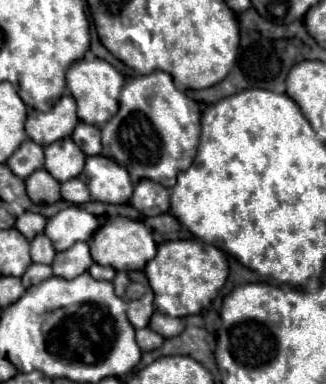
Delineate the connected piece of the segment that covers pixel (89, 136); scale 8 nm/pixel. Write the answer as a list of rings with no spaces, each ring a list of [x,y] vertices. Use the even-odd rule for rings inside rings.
[[[79,122],[73,136],[75,144],[87,154],[87,156],[97,156],[101,154],[101,136],[99,136],[99,128],[87,122]]]

